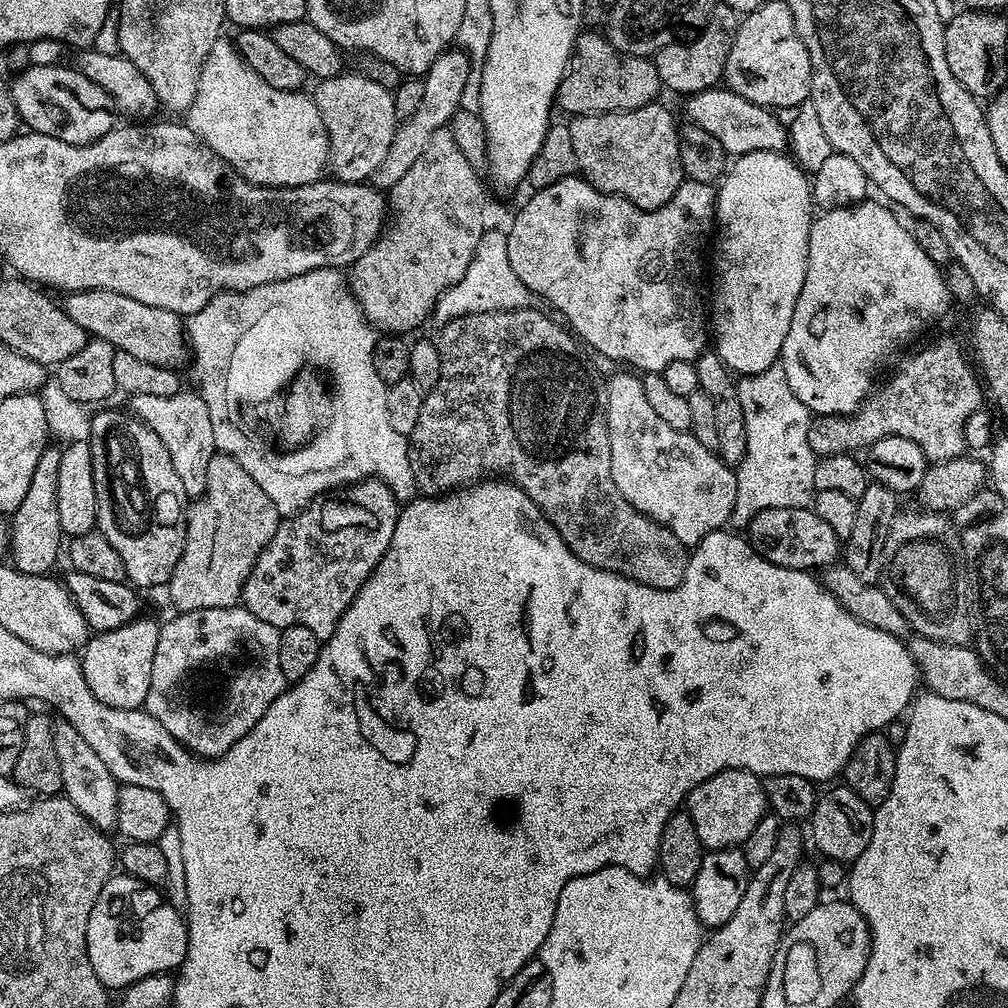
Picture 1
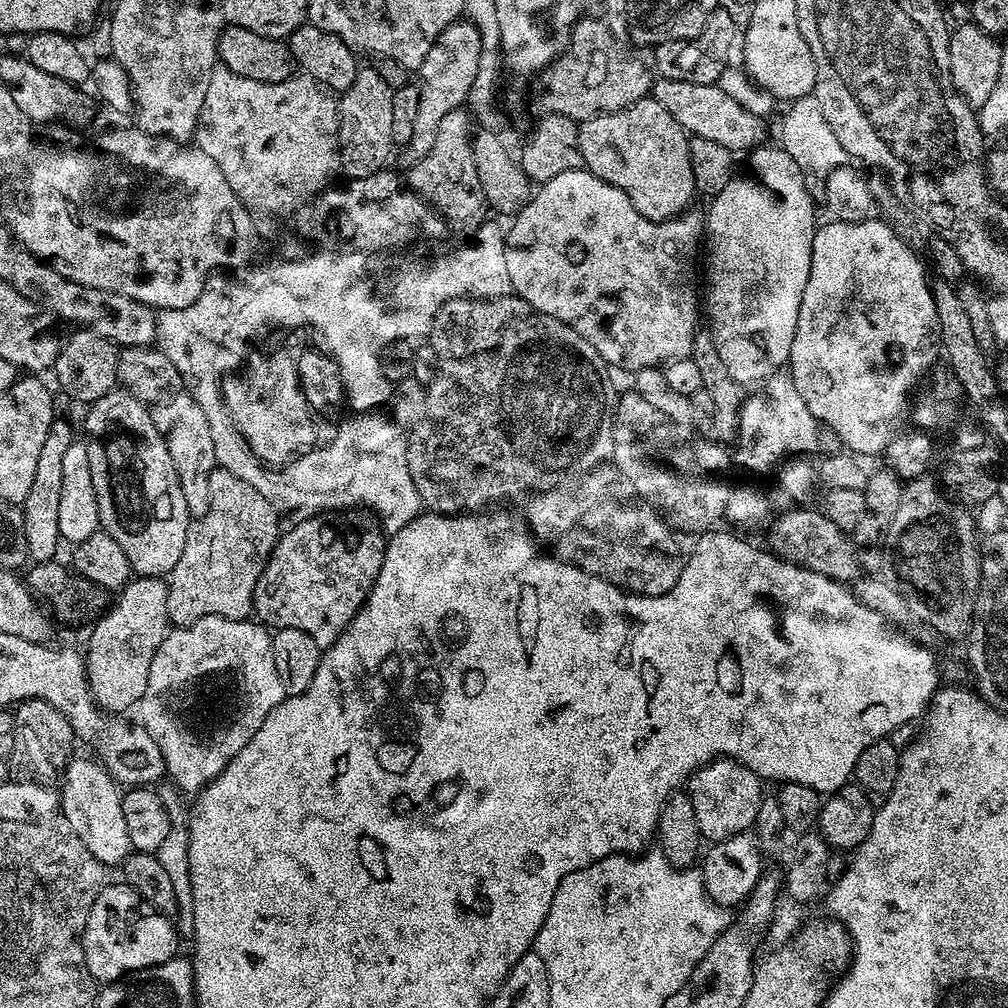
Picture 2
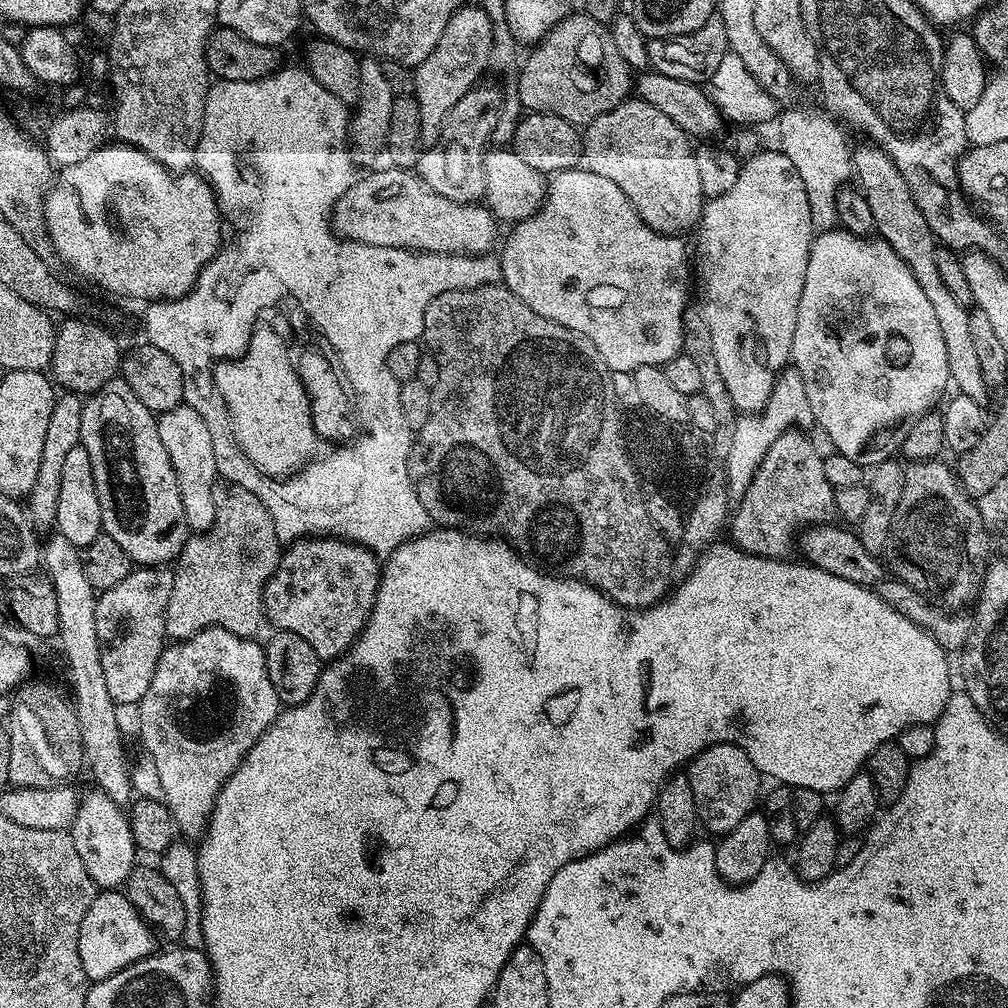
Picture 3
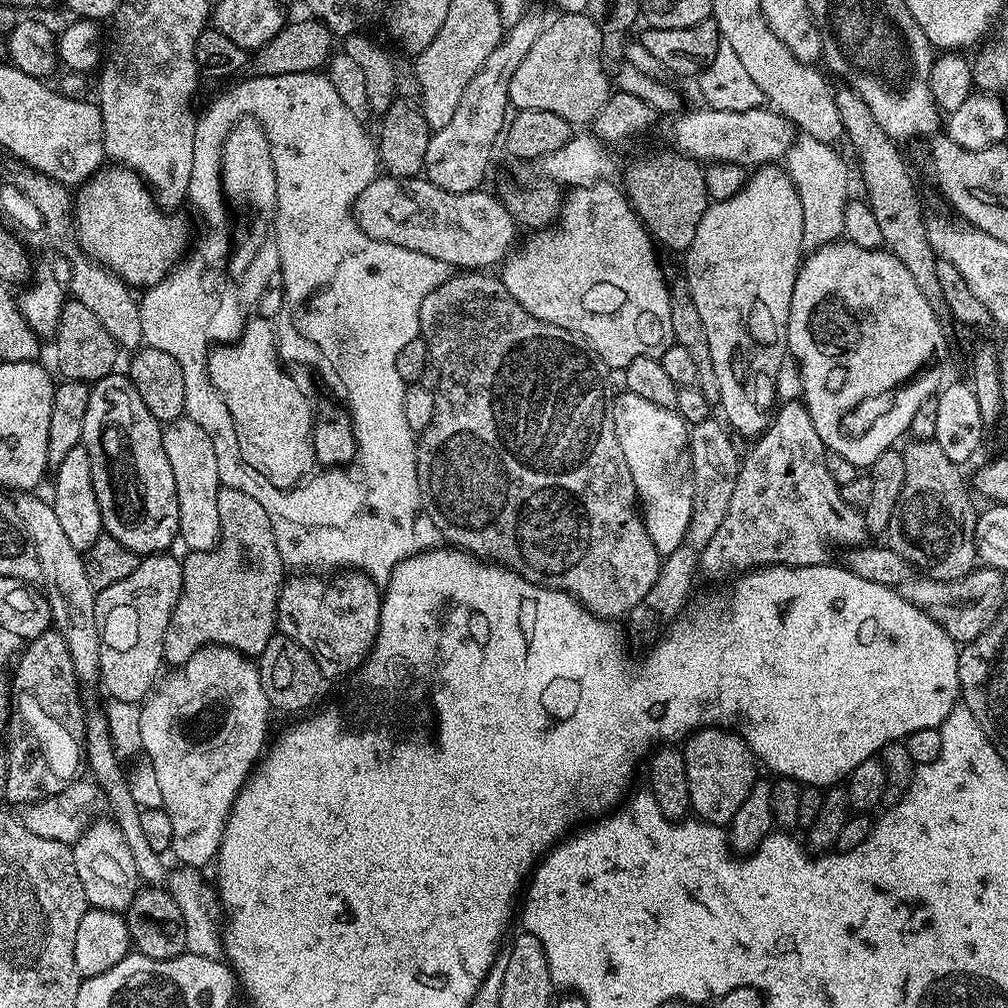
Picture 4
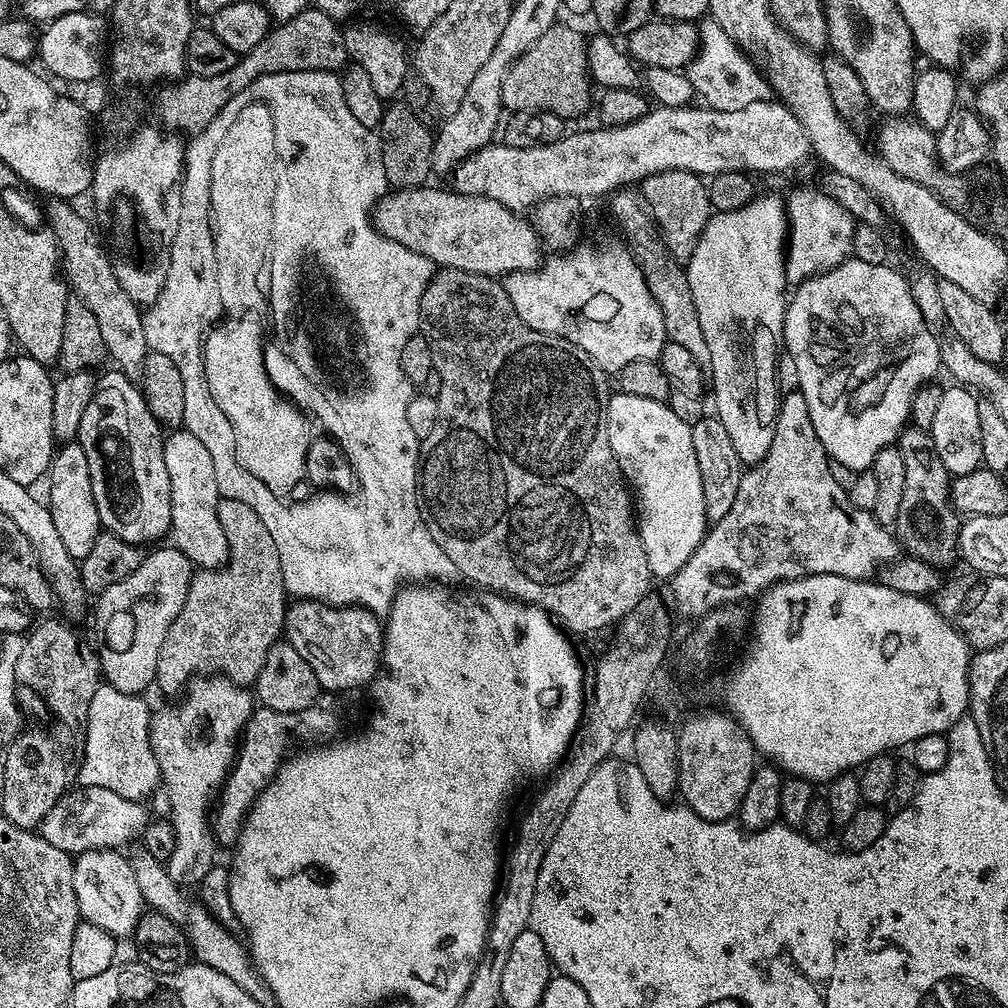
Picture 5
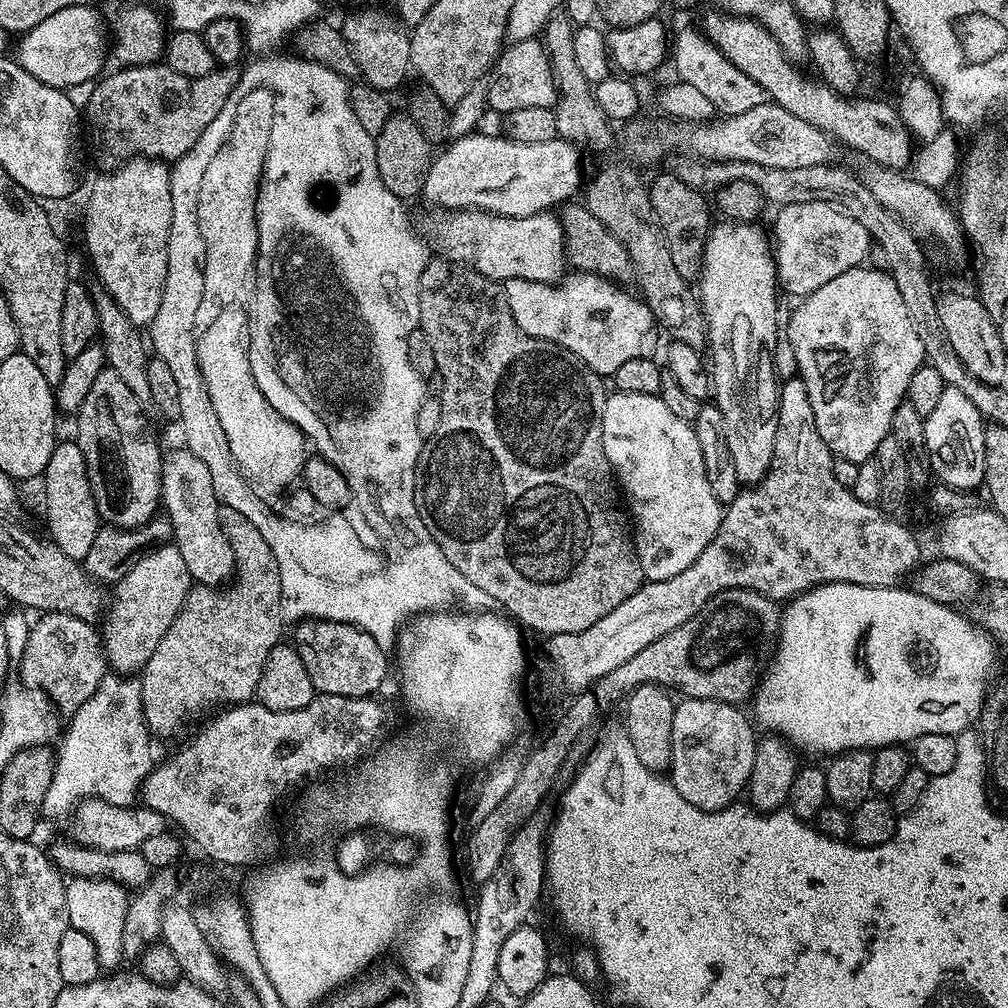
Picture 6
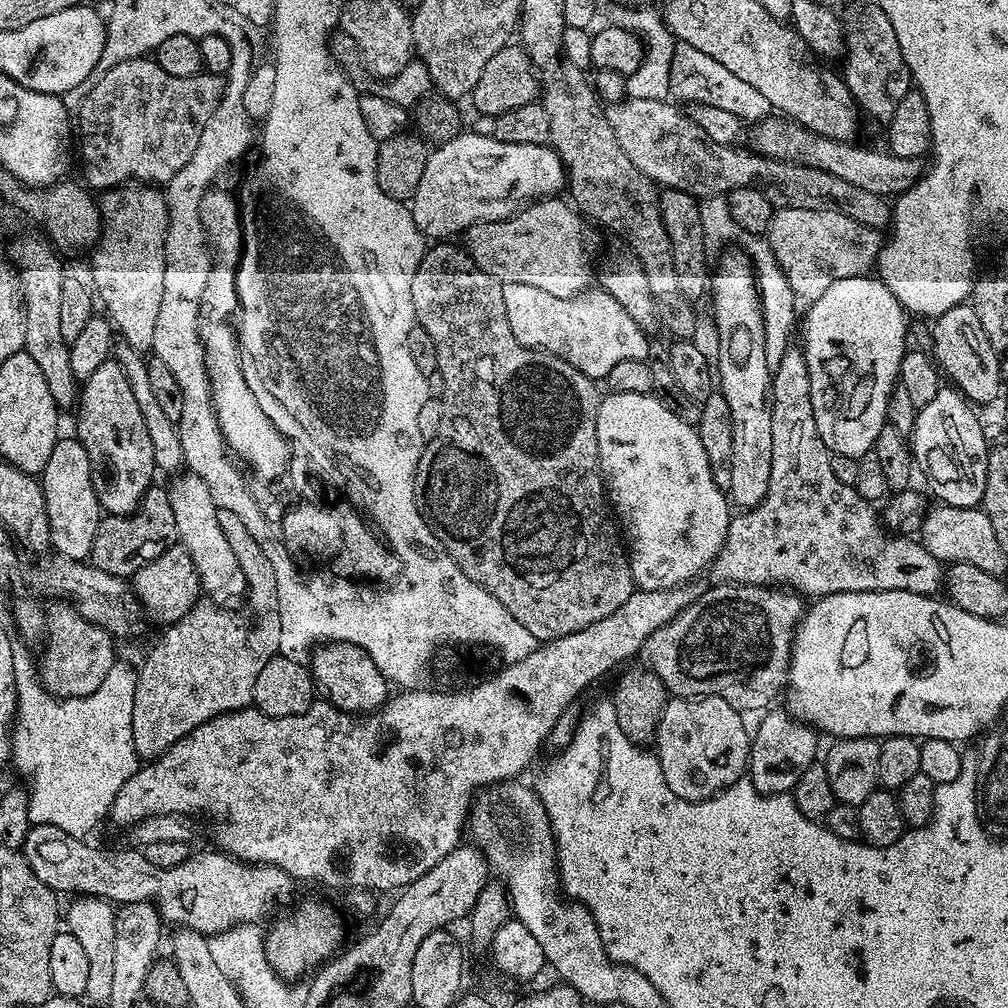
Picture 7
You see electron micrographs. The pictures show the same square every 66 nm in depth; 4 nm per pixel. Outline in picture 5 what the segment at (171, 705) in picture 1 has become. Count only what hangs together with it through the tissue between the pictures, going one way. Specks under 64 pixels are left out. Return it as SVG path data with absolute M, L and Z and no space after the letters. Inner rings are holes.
M204 674L199 678L193 679L187 685L186 691L183 693L181 702L177 708L172 708L169 712L158 711L151 717L151 724L149 726L150 746L153 747L154 756L157 759L160 767L160 779L162 781L162 788L168 791L168 806L170 814L168 814L169 821L174 826L174 853L165 861L165 868L168 872L170 880L179 888L186 888L186 886L195 887L199 882L209 873L212 867L215 867L216 848L218 849L218 842L211 833L210 809L213 807L214 801L217 799L218 793L224 786L224 781L228 779L228 773L232 771L232 763L236 760L236 753L238 751L238 741L244 731L244 727L248 725L248 720L254 711L254 696L245 685L236 684L233 680L226 679L225 676L219 674Z

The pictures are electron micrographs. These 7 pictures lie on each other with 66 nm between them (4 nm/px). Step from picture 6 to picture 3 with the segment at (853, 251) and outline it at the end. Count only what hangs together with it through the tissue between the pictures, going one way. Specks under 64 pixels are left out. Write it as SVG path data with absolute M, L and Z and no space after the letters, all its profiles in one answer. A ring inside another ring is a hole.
M800 108L784 111L779 115L776 127L780 136L780 151L793 163L802 184L806 187L807 201L813 227L830 230L837 225L836 200L838 191L853 175L853 153L848 146L839 123L825 113L818 114Z

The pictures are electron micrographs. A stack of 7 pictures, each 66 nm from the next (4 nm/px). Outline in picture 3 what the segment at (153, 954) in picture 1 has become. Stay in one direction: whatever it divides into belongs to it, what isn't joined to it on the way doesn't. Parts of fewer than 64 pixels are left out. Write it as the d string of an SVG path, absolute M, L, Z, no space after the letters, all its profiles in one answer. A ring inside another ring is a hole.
M101 891L94 901L94 912L95 915L100 915L102 923L113 924L117 932L81 930L78 934L78 958L82 958L82 970L86 970L89 981L95 982L110 978L118 974L118 970L144 960L157 951L157 937L150 931L149 925L141 919L140 913L132 907L123 891Z

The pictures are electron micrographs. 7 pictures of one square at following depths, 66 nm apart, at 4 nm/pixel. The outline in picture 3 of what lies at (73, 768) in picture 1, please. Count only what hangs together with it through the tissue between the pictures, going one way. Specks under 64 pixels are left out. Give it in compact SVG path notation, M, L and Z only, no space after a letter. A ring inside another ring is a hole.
M94 788L91 791L81 797L77 814L68 831L93 884L102 890L116 890L125 885L136 867L138 849L123 809L101 790Z

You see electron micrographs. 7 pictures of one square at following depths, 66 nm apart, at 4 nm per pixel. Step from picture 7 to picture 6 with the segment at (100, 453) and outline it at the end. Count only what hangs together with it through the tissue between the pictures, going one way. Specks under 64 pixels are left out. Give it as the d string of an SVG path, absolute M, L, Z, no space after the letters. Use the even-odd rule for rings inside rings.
M105 366L102 374L98 374L98 378L94 381L94 386L90 386L90 394L86 394L86 402L82 402L79 412L75 413L74 420L76 420L76 433L74 439L76 445L82 450L82 454L86 458L86 470L90 478L90 490L94 494L94 502L96 509L100 515L101 521L107 522L109 525L118 528L137 528L145 524L147 520L151 520L153 516L157 515L158 509L161 507L162 501L160 499L160 479L162 478L162 466L164 465L162 459L162 451L160 452L160 444L157 435L152 432L146 438L126 438L126 452L130 454L130 474L134 474L134 500L132 500L132 508L136 508L136 512L116 512L114 508L110 508L110 502L104 494L102 482L100 482L100 474L98 474L98 454L94 448L94 408L100 402L100 392L110 392L112 398L116 400L116 404L112 408L116 408L116 418L126 418L126 432L136 432L140 428L140 416L130 414L132 412L132 402L130 402L131 390L126 390L126 382L122 382L122 378L118 378L118 374L113 368Z

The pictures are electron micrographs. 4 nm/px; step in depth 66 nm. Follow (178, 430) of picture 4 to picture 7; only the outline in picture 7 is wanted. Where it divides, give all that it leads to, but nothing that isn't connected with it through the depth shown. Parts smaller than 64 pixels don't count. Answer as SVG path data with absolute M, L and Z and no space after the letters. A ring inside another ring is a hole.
M184 470L175 477L176 480L168 488L166 499L170 510L174 510L174 522L178 526L178 544L190 554L190 562L194 562L194 570L202 576L202 568L222 568L234 564L234 552L230 542L226 540L222 527L216 517L216 503L210 494L210 486L198 478L198 474Z

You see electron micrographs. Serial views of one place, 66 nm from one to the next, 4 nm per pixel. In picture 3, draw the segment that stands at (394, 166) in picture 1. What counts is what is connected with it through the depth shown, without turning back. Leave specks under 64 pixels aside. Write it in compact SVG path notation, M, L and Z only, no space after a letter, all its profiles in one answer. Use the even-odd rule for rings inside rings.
M477 6L460 8L446 22L446 30L442 30L442 38L426 54L421 64L414 69L416 77L415 97L420 115L420 143L431 146L438 142L440 131L448 120L450 110L458 106L461 98L470 89L477 87L479 78L488 68L488 55L492 48L492 22L486 10Z

